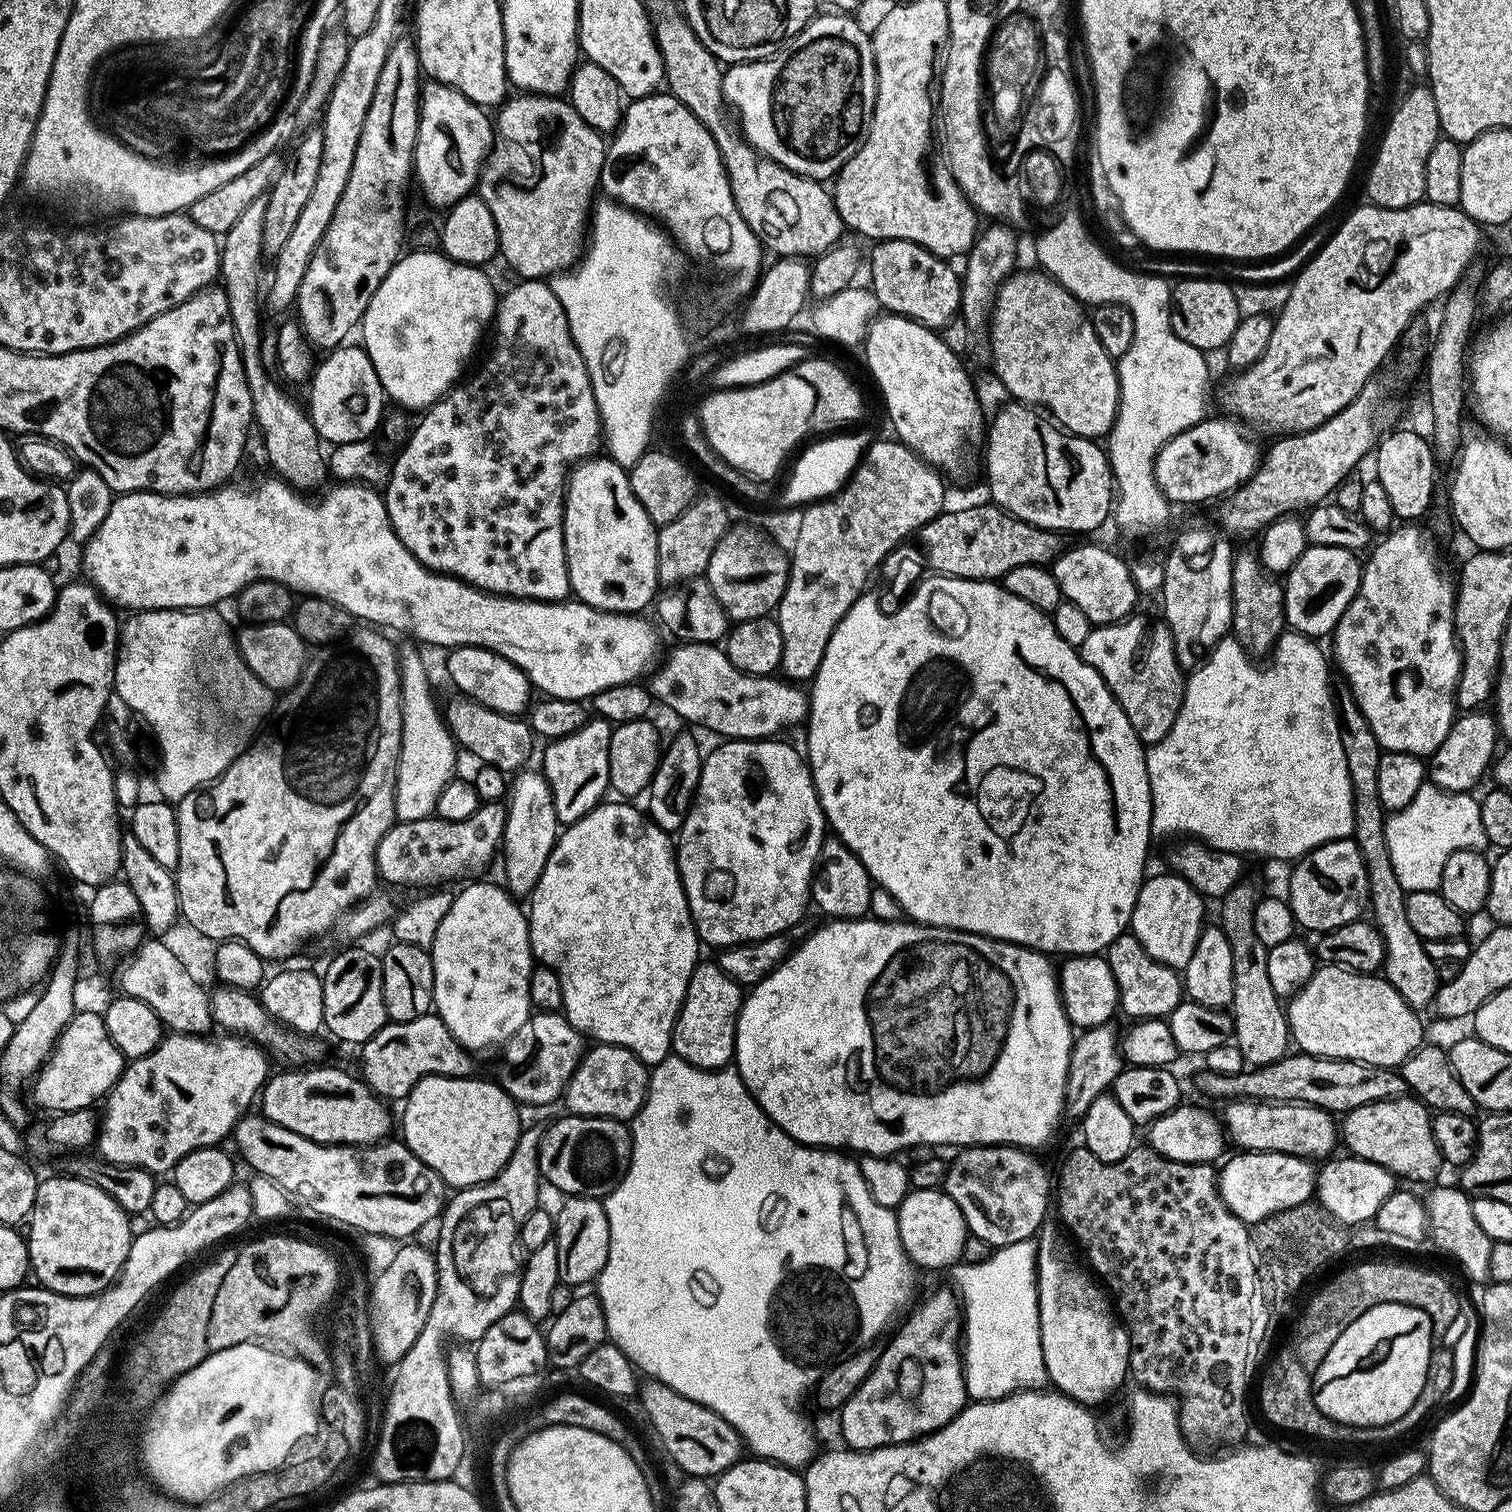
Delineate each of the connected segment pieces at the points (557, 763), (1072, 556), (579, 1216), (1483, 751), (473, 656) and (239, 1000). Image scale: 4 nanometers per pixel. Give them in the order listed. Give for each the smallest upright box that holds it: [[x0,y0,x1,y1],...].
[[542,718,613,825],[1050,544,1138,625],[554,1196,610,1285],[1426,710,1498,792],[447,644,534,716],[210,986,324,1066]]

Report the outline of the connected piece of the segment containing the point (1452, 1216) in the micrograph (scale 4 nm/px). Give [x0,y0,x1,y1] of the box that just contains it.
[1424,1186,1494,1285]

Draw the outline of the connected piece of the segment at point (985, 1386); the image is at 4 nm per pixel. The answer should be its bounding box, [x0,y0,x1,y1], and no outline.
[951,1239,1049,1401]

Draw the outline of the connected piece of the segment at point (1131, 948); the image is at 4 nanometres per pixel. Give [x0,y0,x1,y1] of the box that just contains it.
[1106,934,1186,1021]

